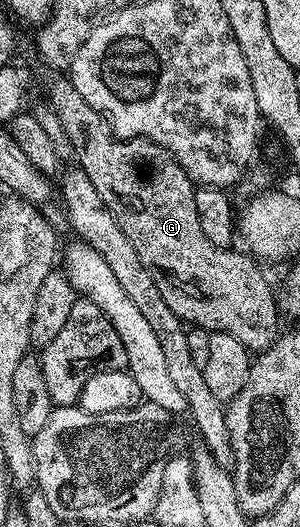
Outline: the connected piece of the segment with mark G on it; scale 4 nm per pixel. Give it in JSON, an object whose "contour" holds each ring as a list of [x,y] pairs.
{"contour":[[[68,77],[51,81],[48,106],[56,113],[59,123],[63,126],[64,133],[68,133],[68,141],[74,147],[77,166],[81,167],[82,171],[88,173],[88,179],[92,181],[96,193],[100,193],[100,201],[104,201],[104,205],[112,213],[112,217],[116,217],[120,229],[124,229],[124,237],[128,237],[128,241],[132,241],[132,249],[136,249],[140,261],[145,267],[150,268],[154,284],[160,289],[160,297],[164,297],[164,301],[168,301],[168,309],[172,309],[172,313],[176,313],[176,317],[181,319],[183,324],[190,327],[200,327],[203,331],[211,333],[219,331],[220,333],[228,333],[228,337],[236,337],[236,341],[240,341],[240,345],[244,345],[247,351],[251,353],[267,351],[280,334],[280,326],[278,327],[280,312],[278,310],[275,288],[273,286],[270,288],[270,283],[266,280],[265,273],[257,267],[259,264],[249,254],[237,255],[234,249],[217,247],[212,245],[212,241],[208,241],[208,237],[204,237],[204,233],[200,229],[200,217],[196,217],[196,197],[194,196],[196,184],[190,180],[186,170],[174,160],[174,156],[161,147],[160,144],[154,143],[150,139],[124,139],[115,135],[110,120],[96,109],[92,109],[92,105],[88,105],[88,101],[84,101],[84,97],[80,97],[80,93],[76,93],[74,83]]]}

